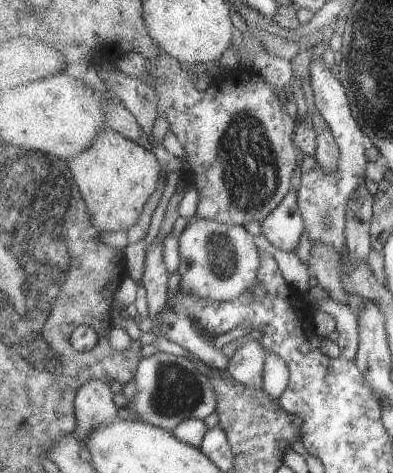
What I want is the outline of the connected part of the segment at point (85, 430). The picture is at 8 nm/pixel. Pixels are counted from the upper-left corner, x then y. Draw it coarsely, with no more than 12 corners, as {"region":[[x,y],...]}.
{"region":[[87,381],[76,396],[83,446],[99,425],[111,425],[120,409],[111,387]]}

